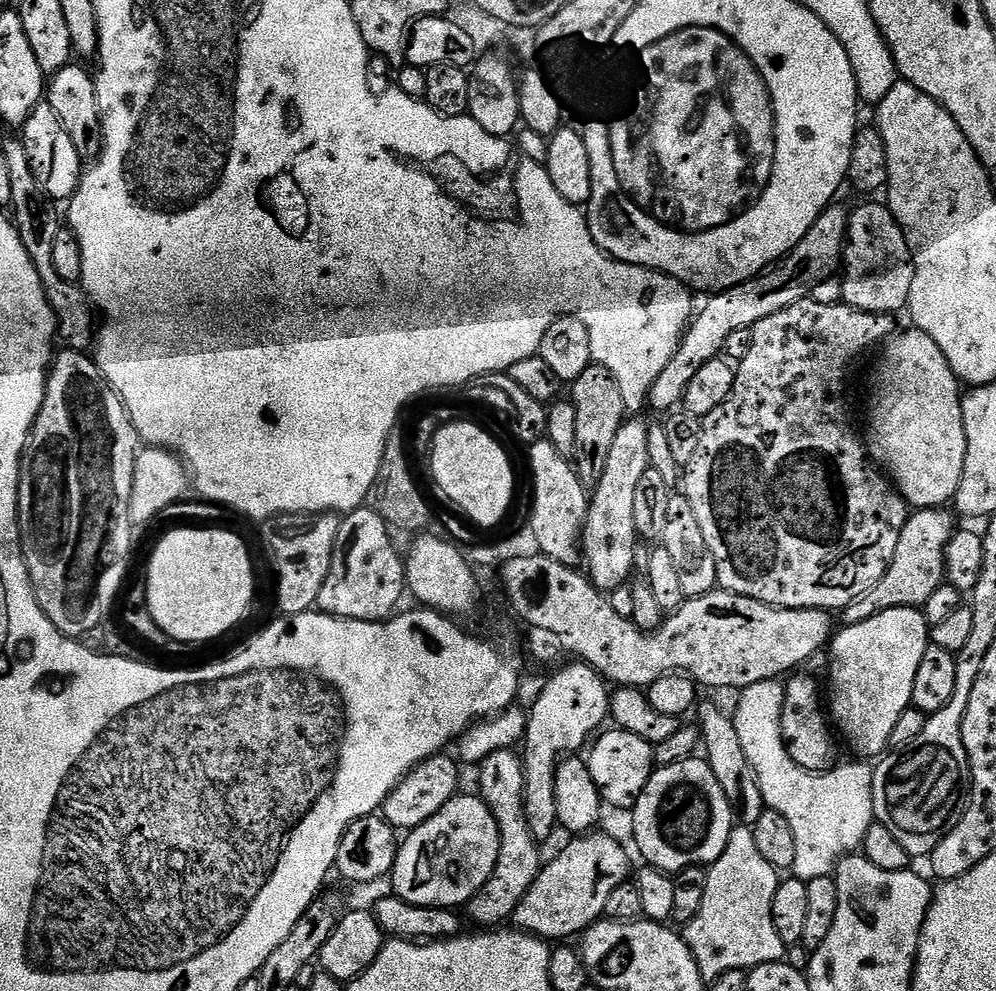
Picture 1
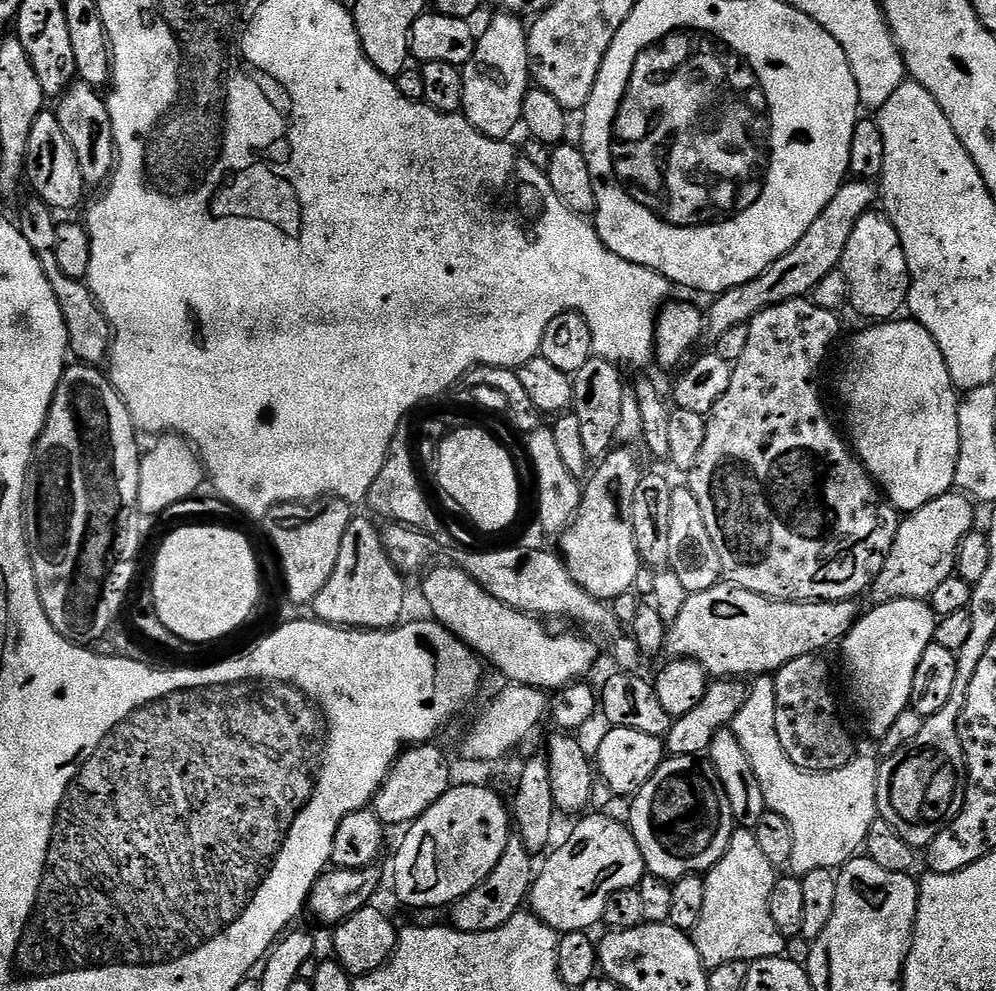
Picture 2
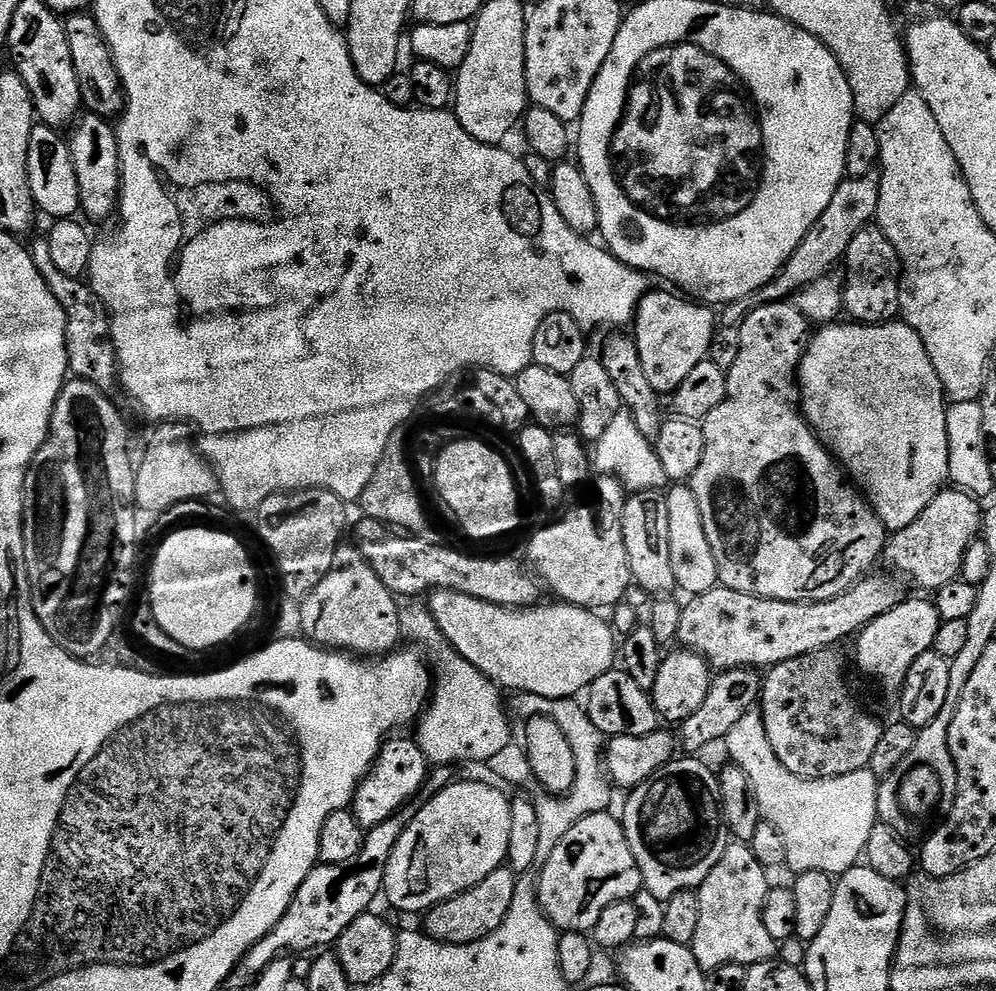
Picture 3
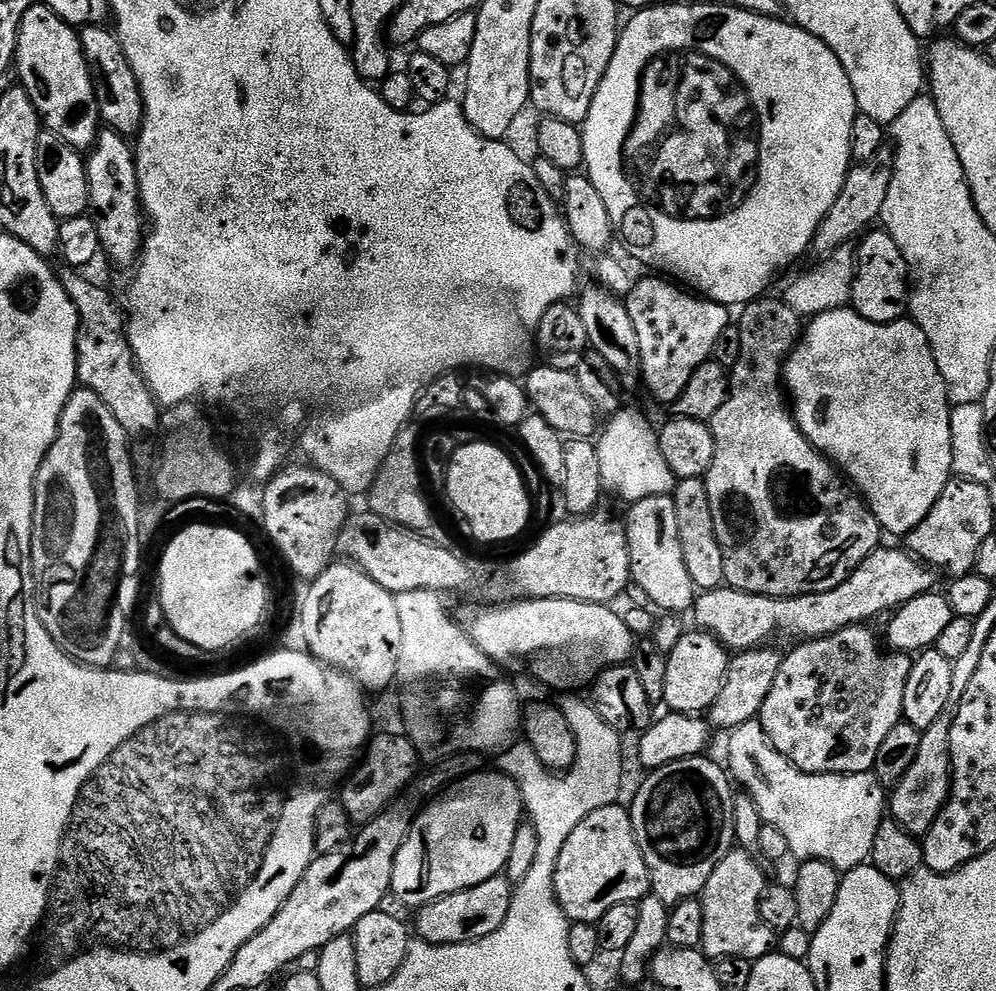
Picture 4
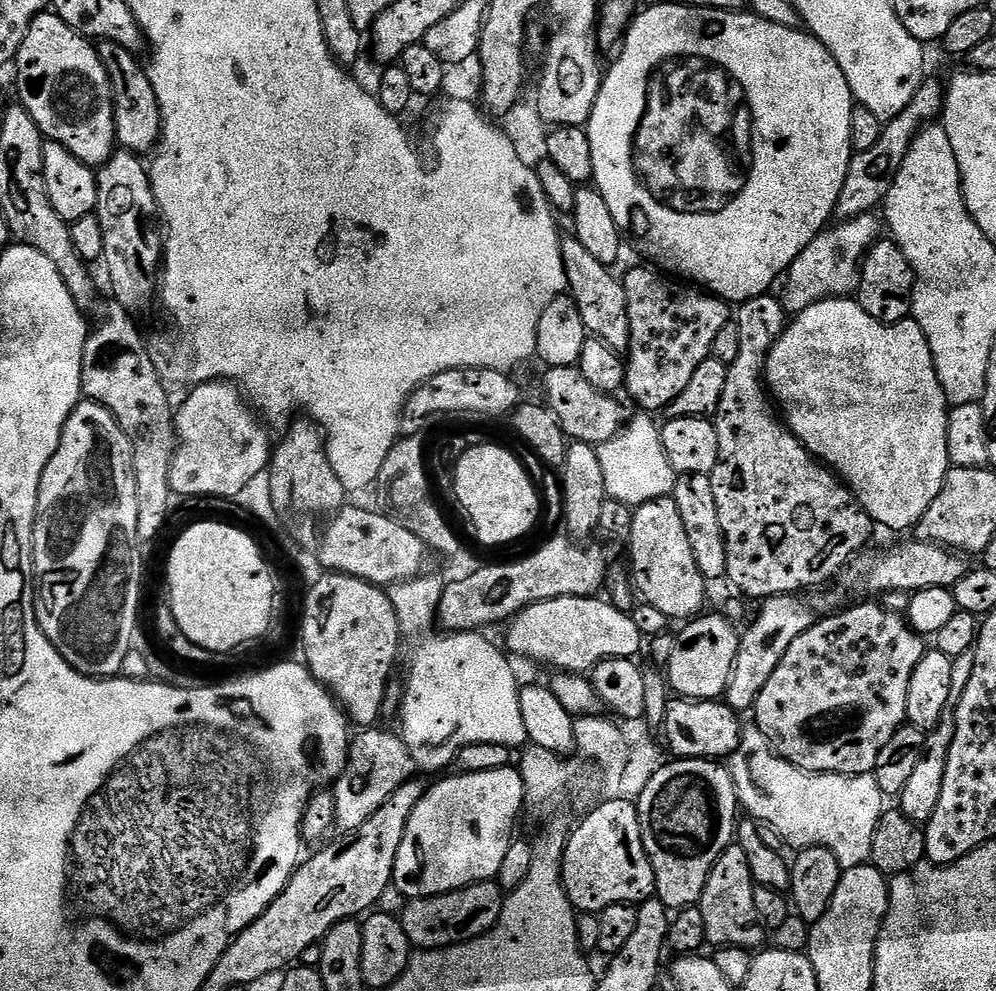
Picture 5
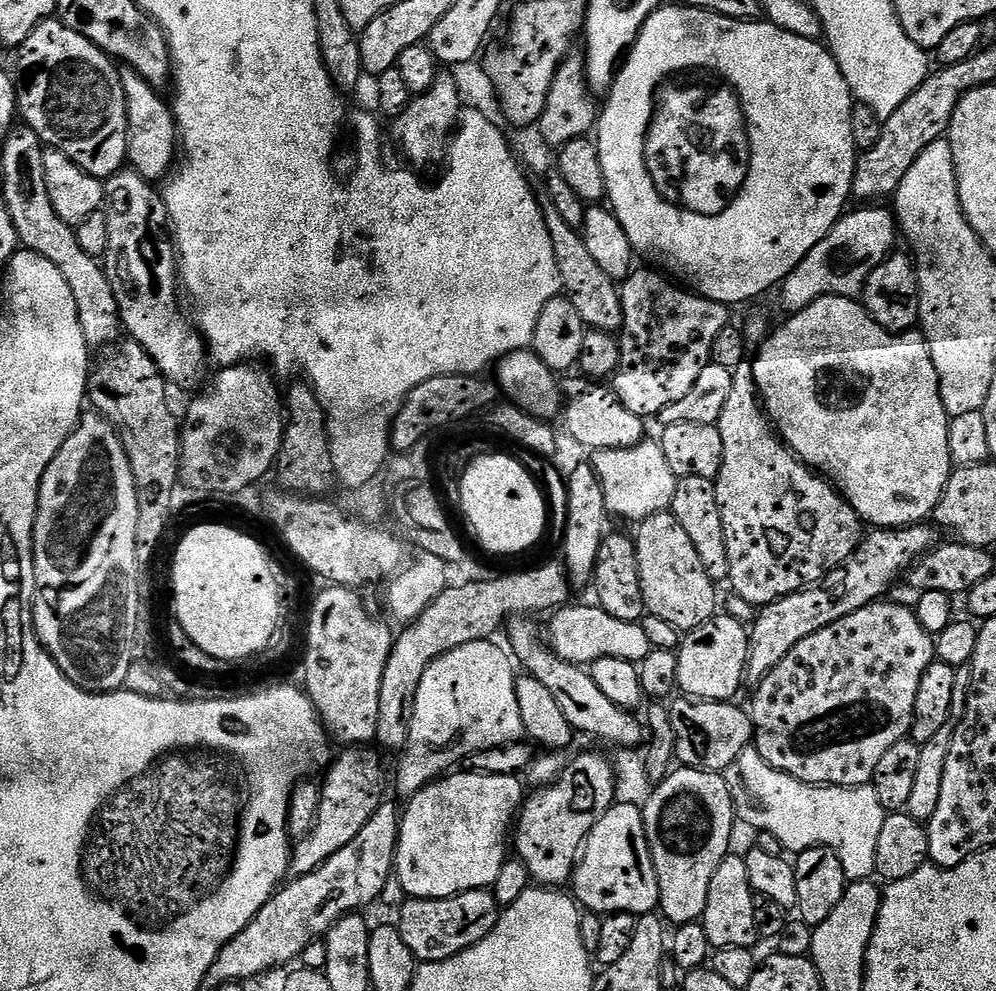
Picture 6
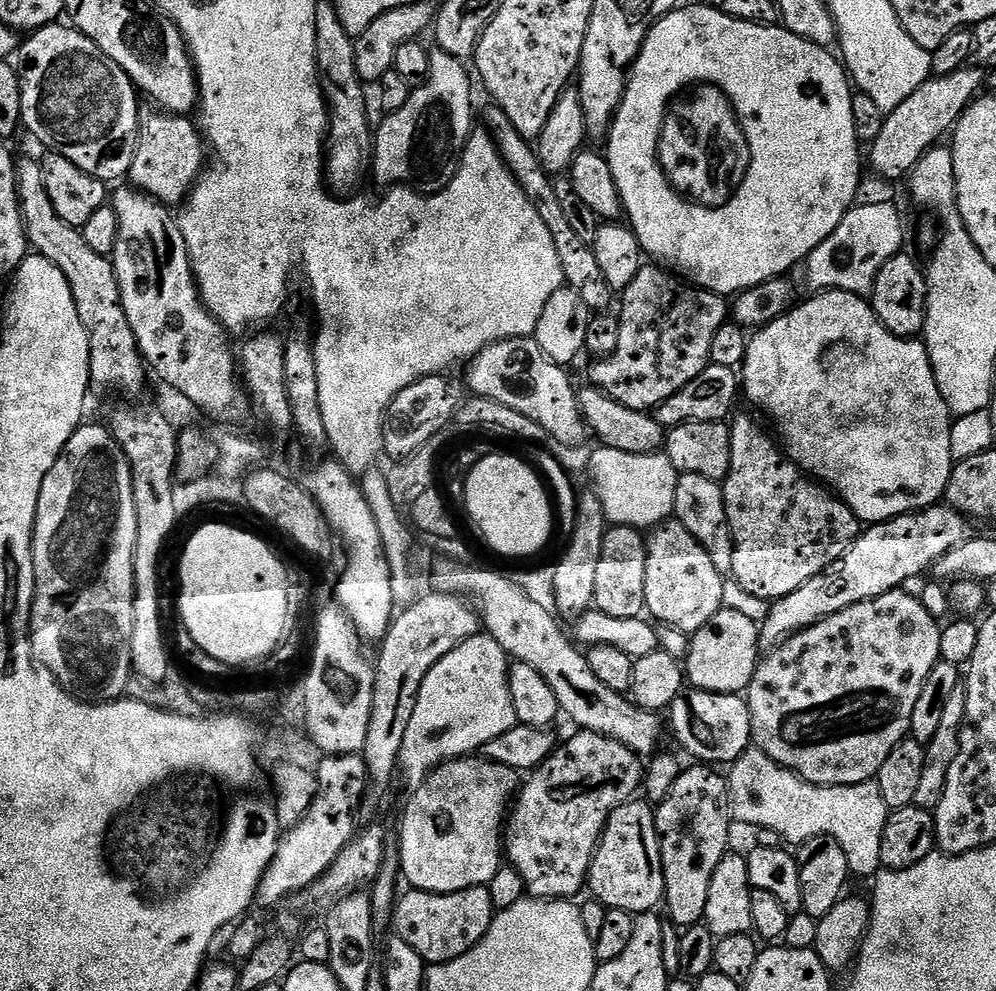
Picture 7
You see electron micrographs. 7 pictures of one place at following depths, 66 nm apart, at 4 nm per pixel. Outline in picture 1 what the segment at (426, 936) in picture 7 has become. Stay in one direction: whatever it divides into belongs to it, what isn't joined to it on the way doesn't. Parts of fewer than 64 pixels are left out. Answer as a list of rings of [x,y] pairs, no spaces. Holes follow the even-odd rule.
[[[512,748],[500,749],[496,753],[490,754],[479,765],[481,780],[478,795],[481,800],[488,803],[488,809],[494,814],[500,831],[498,862],[490,874],[490,878],[482,886],[482,890],[478,890],[478,894],[474,894],[474,898],[469,900],[466,905],[469,918],[476,924],[484,924],[480,926],[500,926],[503,925],[500,924],[503,920],[511,921],[515,917],[516,907],[520,905],[522,898],[538,878],[542,867],[542,859],[540,860],[541,845],[534,838],[534,834],[530,834],[530,822],[526,820],[526,810],[524,809],[524,762],[517,753],[516,756],[514,753],[516,752]]]

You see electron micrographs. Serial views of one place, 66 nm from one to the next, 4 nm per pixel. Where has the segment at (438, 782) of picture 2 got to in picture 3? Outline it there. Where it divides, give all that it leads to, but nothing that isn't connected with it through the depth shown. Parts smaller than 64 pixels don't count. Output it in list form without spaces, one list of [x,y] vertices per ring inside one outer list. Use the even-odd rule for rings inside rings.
[[[385,739],[375,764],[368,772],[368,777],[361,781],[360,787],[356,790],[354,801],[356,818],[370,826],[390,819],[395,812],[401,811],[407,805],[404,804],[407,800],[414,799],[416,795],[419,797],[430,773],[430,757],[415,739],[392,739]]]

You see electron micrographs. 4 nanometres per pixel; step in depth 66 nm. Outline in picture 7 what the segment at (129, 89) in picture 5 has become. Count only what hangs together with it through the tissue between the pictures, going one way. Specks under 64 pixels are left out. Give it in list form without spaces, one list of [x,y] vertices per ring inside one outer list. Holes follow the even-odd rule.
[[[163,110],[151,111],[140,113],[140,137],[127,179],[131,187],[148,193],[161,204],[180,206],[206,167],[206,144],[199,127],[193,121],[191,124],[187,115],[169,114]]]

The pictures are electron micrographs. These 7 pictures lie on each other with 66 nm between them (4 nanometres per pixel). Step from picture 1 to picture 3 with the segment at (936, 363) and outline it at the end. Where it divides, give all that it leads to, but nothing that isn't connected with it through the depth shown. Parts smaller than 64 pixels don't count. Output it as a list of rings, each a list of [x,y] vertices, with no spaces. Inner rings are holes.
[[[825,323],[804,355],[802,404],[839,459],[868,479],[884,527],[905,528],[949,479],[950,400],[922,333],[911,323],[840,323]]]

